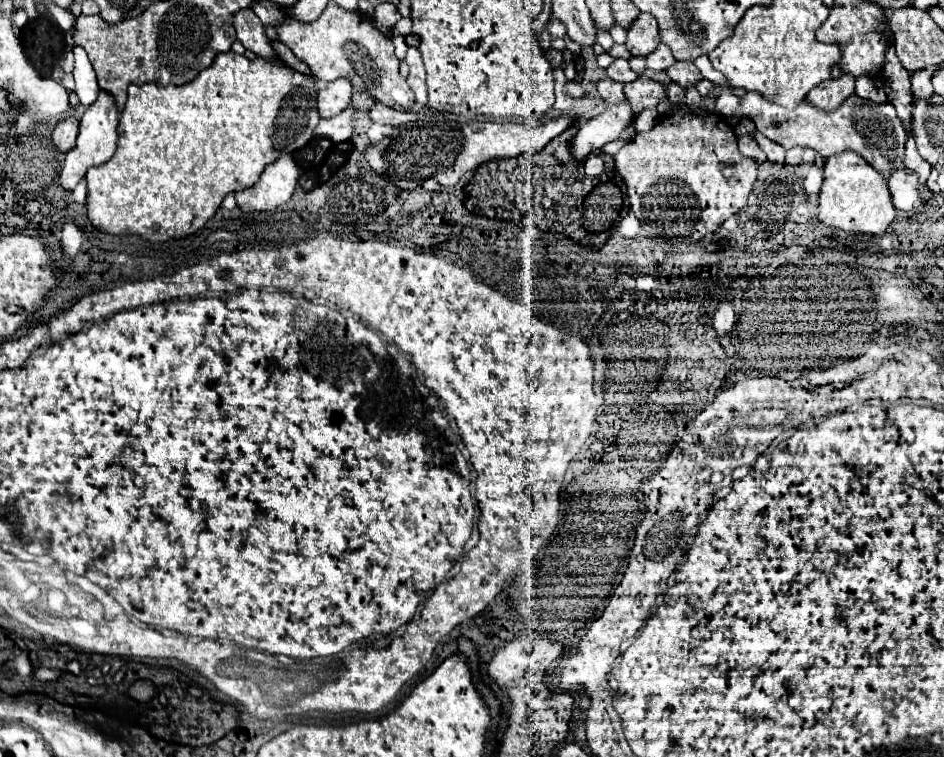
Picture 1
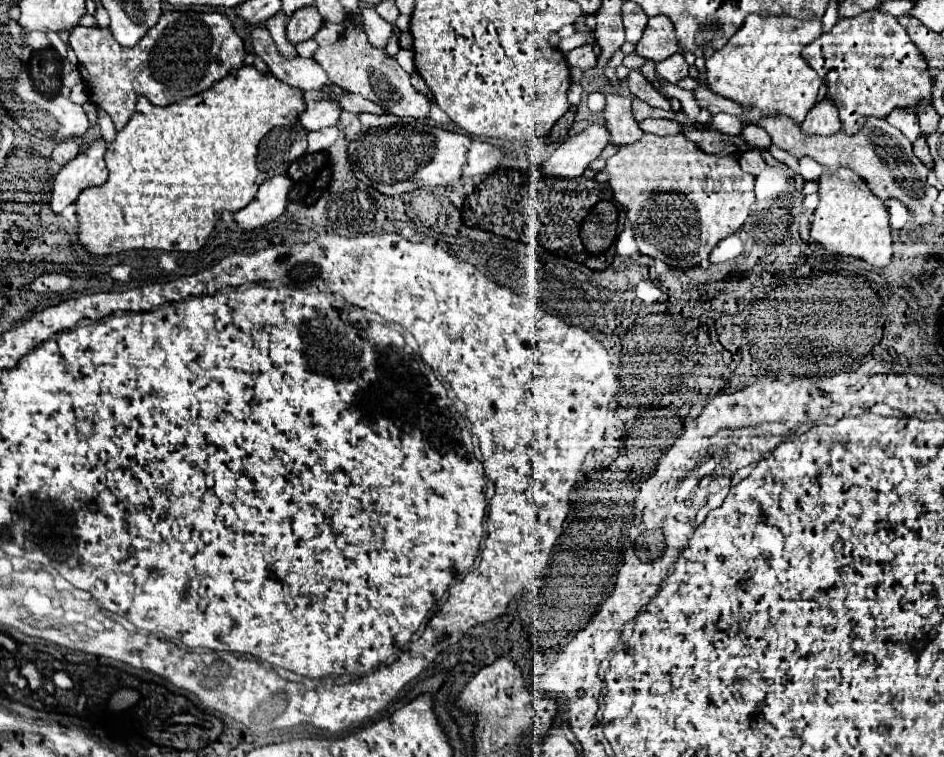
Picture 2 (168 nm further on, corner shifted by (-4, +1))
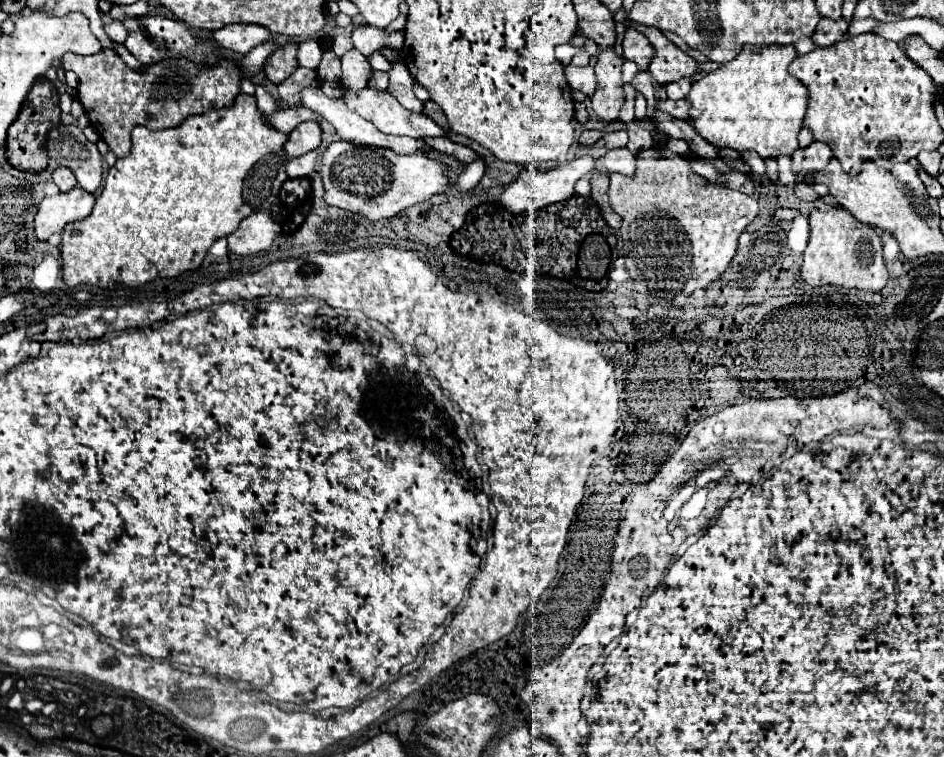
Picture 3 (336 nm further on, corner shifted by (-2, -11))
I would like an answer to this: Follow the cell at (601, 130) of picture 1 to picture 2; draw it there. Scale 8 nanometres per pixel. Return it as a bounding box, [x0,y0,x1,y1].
[531,123,609,179]

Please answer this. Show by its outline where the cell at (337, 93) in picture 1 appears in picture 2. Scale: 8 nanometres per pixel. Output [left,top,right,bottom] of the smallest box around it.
[301,99,341,131]

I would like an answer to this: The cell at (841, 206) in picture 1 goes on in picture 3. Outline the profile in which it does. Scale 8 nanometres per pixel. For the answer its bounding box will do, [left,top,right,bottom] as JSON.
[801,207,889,291]

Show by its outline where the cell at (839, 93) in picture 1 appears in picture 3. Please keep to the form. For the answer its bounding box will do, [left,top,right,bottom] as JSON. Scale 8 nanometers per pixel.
[793,143,831,185]

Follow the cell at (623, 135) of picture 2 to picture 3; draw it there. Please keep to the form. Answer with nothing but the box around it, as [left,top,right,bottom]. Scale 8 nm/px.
[595,147,635,177]

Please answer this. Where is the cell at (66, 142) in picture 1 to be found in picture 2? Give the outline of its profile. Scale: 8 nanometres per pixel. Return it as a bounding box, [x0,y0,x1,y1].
[53,141,79,165]

